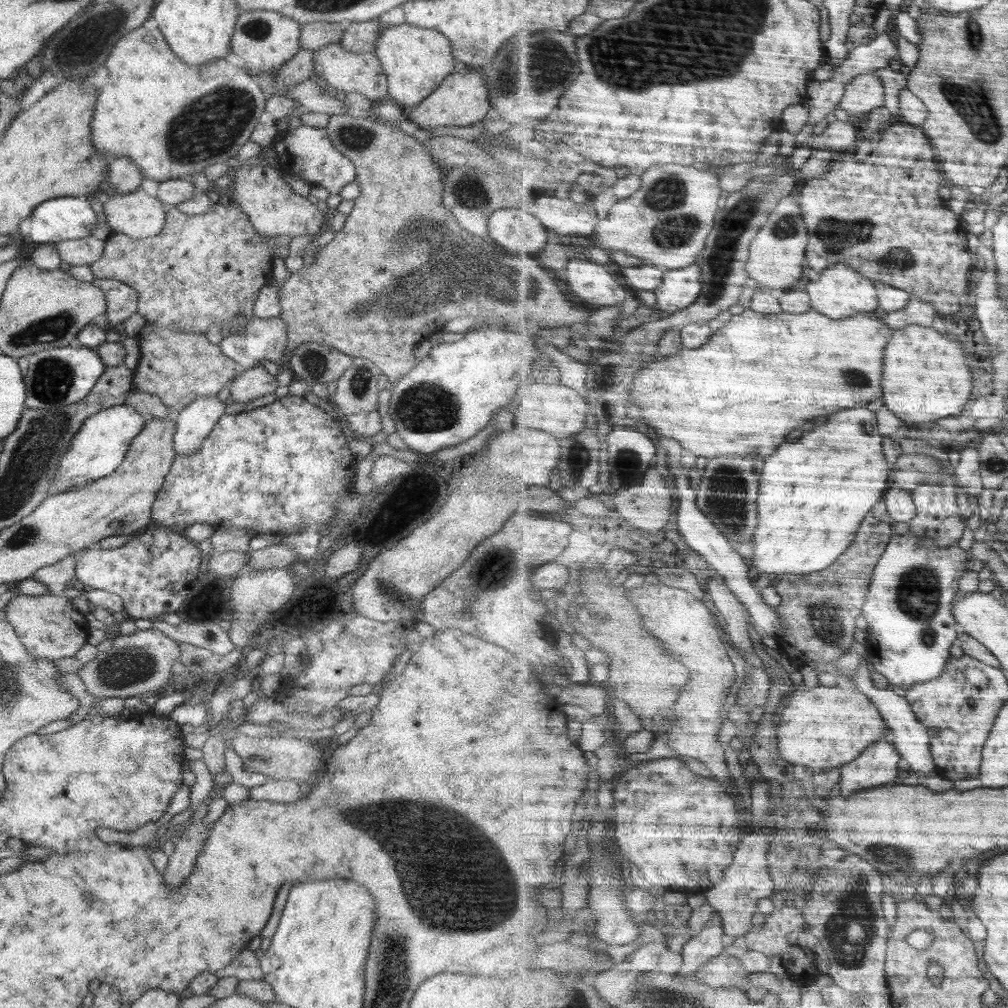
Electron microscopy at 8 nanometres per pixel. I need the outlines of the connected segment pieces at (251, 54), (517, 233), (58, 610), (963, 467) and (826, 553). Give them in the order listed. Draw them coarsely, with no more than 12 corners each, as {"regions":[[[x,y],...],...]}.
{"regions":[[[274,10],[239,12],[231,50],[250,74],[300,50],[300,24]],[[502,208],[490,236],[510,254],[532,255],[550,240],[530,209]],[[17,594],[5,619],[34,660],[74,657],[89,625],[70,597]],[[960,452],[955,470],[962,491],[978,497],[985,489],[980,454]],[[878,414],[768,458],[752,568],[830,568],[885,498]]]}

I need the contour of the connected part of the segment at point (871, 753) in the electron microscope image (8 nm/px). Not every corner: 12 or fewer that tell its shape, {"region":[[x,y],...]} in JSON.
{"region":[[884,736],[844,765],[846,796],[898,778],[902,756]]}

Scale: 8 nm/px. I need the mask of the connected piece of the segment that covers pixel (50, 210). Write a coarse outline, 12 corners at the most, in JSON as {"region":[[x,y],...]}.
{"region":[[45,200],[33,210],[29,240],[60,243],[91,236],[91,201]]}

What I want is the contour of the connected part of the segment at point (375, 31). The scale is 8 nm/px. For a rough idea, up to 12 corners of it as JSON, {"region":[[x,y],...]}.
{"region":[[379,18],[348,22],[340,44],[354,53],[373,49],[384,24]]}

